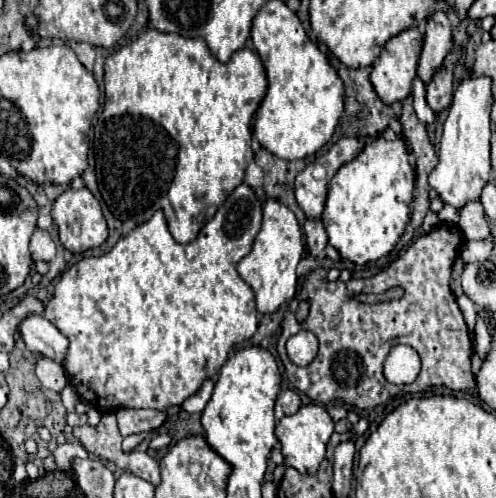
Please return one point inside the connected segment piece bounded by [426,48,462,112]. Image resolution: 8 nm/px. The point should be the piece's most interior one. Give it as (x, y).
(440, 88)

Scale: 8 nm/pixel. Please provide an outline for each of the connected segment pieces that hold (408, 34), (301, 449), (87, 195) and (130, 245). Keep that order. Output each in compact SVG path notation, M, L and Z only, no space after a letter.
M412 26L412 28L396 34L382 46L378 60L372 64L370 82L384 104L392 104L396 100L404 100L406 96L410 96L412 80L416 76L416 62L420 56L420 46L422 46L422 30L418 26Z
M318 404L302 406L296 414L288 416L288 418L282 418L276 424L276 436L282 444L284 464L296 468L300 474L316 474L320 462L324 460L326 444L328 444L332 432L334 432L334 422L328 416L328 412Z
M66 188L54 202L52 218L54 218L54 224L58 228L60 244L66 250L70 250L72 254L82 254L82 252L86 252L90 248L96 248L108 238L108 228L106 228L106 220L102 216L100 204L98 204L98 200L92 196L92 192L88 188L82 188L78 192L72 190L72 188Z
M240 184L228 198L226 202L220 206L220 210L214 214L214 218L210 222L204 224L204 228L200 230L198 238L194 242L188 242L188 244L178 244L172 234L168 232L168 226L166 226L166 218L164 214L158 210L148 222L136 226L128 236L120 238L116 242L116 246L108 252L108 254L102 254L100 258L82 258L80 262L76 262L74 266L70 266L58 280L56 284L56 292L54 292L54 298L46 304L46 310L44 310L44 318L50 320L68 340L70 340L70 346L68 346L68 352L64 356L64 372L70 380L70 384L76 388L80 400L88 402L92 408L96 408L100 414L106 414L106 412L114 412L114 408L156 408L156 410L168 410L170 406L176 406L176 404L182 404L186 398L194 396L202 382L208 380L210 376L218 374L222 364L228 360L228 354L230 354L230 348L234 348L238 342L244 342L248 338L252 338L252 334L256 332L258 328L258 310L254 306L254 292L252 288L238 276L236 272L236 264L250 254L252 250L252 244L254 244L254 238L260 230L260 222L262 222L262 204L260 200L256 198L254 190L246 184Z

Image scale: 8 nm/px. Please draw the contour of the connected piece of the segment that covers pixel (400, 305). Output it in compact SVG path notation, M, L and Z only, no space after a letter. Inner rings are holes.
M438 224L430 234L418 238L404 256L394 260L374 278L324 282L324 270L310 272L300 292L300 300L310 302L310 314L306 322L298 324L294 308L290 308L286 312L282 334L276 346L290 384L318 404L346 402L358 410L376 408L378 404L388 402L400 392L424 394L440 386L452 392L474 388L476 382L470 372L472 342L468 340L466 322L456 304L456 298L450 292L450 268L462 242L462 230L456 224ZM394 286L406 286L400 300L382 304L360 304L358 300L354 300L354 296L360 292L384 292ZM298 330L314 332L320 342L318 356L304 368L294 366L284 350L286 340L292 334L298 334ZM396 344L412 346L422 360L422 372L418 374L416 382L408 386L390 384L382 374L384 360L390 348Z

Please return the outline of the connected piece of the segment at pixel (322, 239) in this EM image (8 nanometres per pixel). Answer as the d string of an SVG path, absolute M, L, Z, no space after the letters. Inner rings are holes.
M306 220L304 222L304 232L306 232L306 244L312 256L318 256L326 244L328 244L328 236L324 232L324 226L320 220Z

